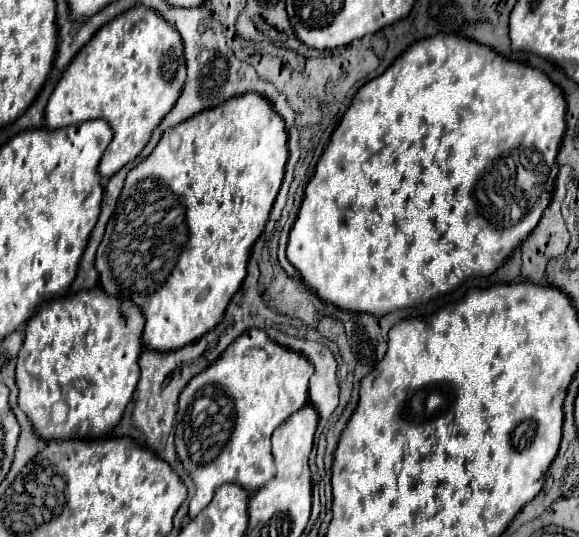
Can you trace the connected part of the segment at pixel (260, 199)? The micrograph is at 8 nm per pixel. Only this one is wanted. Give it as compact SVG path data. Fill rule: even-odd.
M251 92L233 96L233 100L177 124L177 128L169 128L155 150L127 174L115 214L97 250L97 272L107 294L127 298L141 308L147 318L143 342L149 348L179 350L217 326L247 276L251 246L265 230L287 158L285 120L277 116L265 96Z

